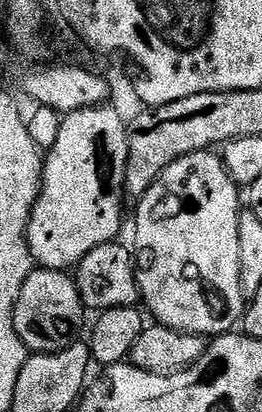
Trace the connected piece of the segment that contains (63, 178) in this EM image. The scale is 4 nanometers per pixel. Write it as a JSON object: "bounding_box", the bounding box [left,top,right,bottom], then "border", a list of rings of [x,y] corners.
{"bounding_box":[27,105,129,272],"border":[[[111,105],[86,107],[62,116],[60,123],[51,152],[48,150],[43,160],[43,183],[29,217],[27,244],[32,260],[40,268],[70,272],[97,245],[120,238],[129,123]]]}

